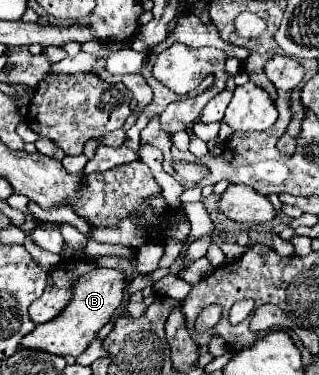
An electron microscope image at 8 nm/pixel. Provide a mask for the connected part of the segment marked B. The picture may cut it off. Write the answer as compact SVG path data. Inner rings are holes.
M94 270L84 274L74 290L72 302L66 306L66 310L54 318L52 322L46 324L38 324L30 334L26 334L20 342L20 348L26 350L42 350L48 354L58 354L58 356L78 356L82 354L82 350L86 350L94 338L98 336L100 328L118 314L118 308L122 306L124 300L124 288L126 288L126 280L124 274L120 270Z

